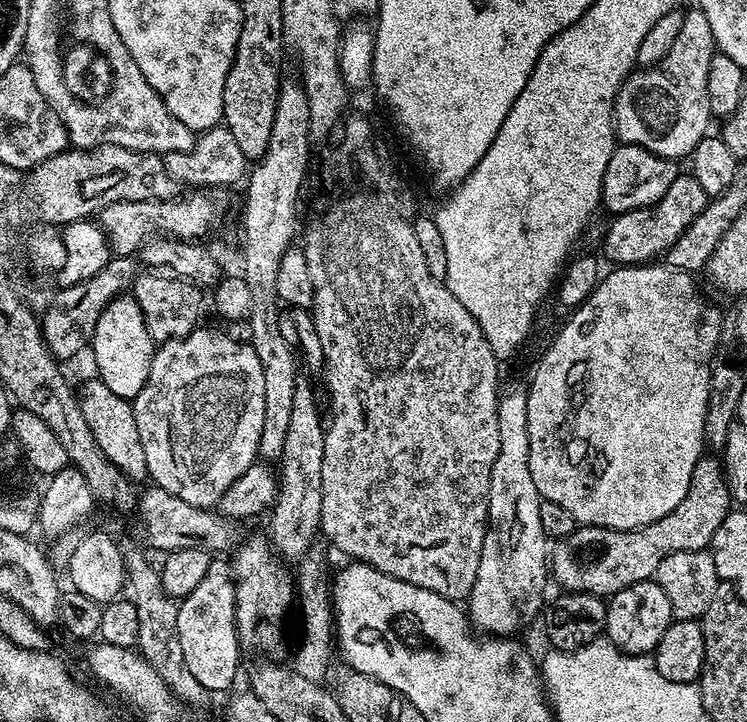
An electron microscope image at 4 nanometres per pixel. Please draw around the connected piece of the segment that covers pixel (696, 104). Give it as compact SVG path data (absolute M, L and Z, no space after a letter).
M699 10L691 11L684 12L682 30L678 30L678 38L674 38L674 46L663 61L643 70L633 70L625 76L612 111L612 127L616 129L620 144L642 146L666 160L679 161L680 156L691 157L700 139L709 135L708 120L713 119L706 94L706 78L710 74L710 62L718 54L716 39L714 34L710 34L710 22L706 22L706 14Z

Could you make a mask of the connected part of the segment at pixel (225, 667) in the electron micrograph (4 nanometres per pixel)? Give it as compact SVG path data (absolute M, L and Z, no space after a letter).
M213 558L210 566L206 570L206 574L202 577L202 582L198 582L198 586L194 586L194 590L190 590L190 594L183 597L178 604L178 642L182 646L182 658L186 660L186 667L190 670L190 674L194 674L197 682L202 682L202 686L210 694L216 692L224 692L236 680L236 671L240 668L240 656L242 657L242 649L240 647L240 639L236 636L236 581L232 579L232 565L227 559Z

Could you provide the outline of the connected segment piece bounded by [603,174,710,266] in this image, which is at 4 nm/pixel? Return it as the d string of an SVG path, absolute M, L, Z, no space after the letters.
M677 174L670 190L666 190L666 194L662 194L656 204L623 212L618 217L619 223L636 224L636 232L632 228L619 228L616 224L609 226L604 236L603 259L608 259L612 266L643 266L655 261L685 232L690 222L694 222L694 218L706 210L709 199L706 190L702 190L702 185L698 183L698 178L690 174Z

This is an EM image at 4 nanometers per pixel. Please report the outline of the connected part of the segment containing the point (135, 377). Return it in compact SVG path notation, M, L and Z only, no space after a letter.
M121 294L112 300L106 310L102 310L102 318L98 318L96 333L92 336L90 353L96 359L98 379L114 394L118 394L128 401L133 401L146 386L146 378L150 374L154 345L150 334L146 330L146 322L138 302L131 295Z

